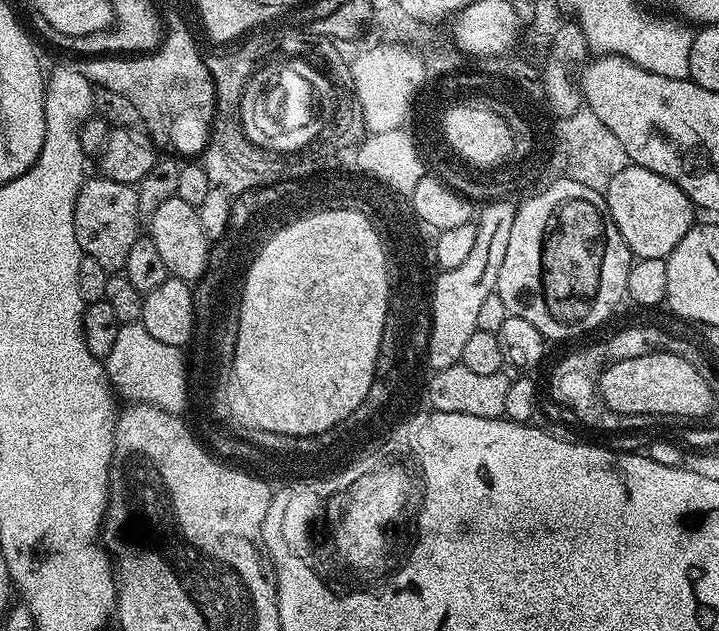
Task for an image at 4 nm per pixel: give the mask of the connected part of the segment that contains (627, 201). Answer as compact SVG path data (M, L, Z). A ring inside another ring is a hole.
M629 164L610 180L606 199L622 238L628 243L633 257L641 260L668 257L694 223L694 201L688 194L662 174L654 174L637 164Z

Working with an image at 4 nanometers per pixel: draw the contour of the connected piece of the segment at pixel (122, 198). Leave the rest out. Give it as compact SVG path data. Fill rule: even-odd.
M103 174L97 177L97 180L85 179L78 190L78 198L74 202L74 234L83 255L95 258L109 274L116 274L126 266L130 246L134 246L142 234L138 194L131 184L114 182Z

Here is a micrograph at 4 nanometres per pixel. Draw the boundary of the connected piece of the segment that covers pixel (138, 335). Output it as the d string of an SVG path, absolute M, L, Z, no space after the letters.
M139 321L121 324L117 341L110 354L104 358L104 365L113 389L121 399L126 398L125 401L135 403L139 398L144 398L166 408L178 408L184 400L182 362L176 346L153 338Z

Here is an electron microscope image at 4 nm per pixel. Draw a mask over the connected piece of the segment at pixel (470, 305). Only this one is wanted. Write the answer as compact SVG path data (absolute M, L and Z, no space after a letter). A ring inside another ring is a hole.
M508 198L489 199L481 212L479 209L478 219L475 221L478 238L470 250L470 255L462 261L462 266L441 271L440 277L437 280L435 277L431 285L431 332L426 343L429 369L449 368L459 364L470 334L477 331L482 301L495 292L498 270L502 270L502 262L506 259L506 245L510 243L510 230L514 226L517 210L517 205L511 202L513 201Z

